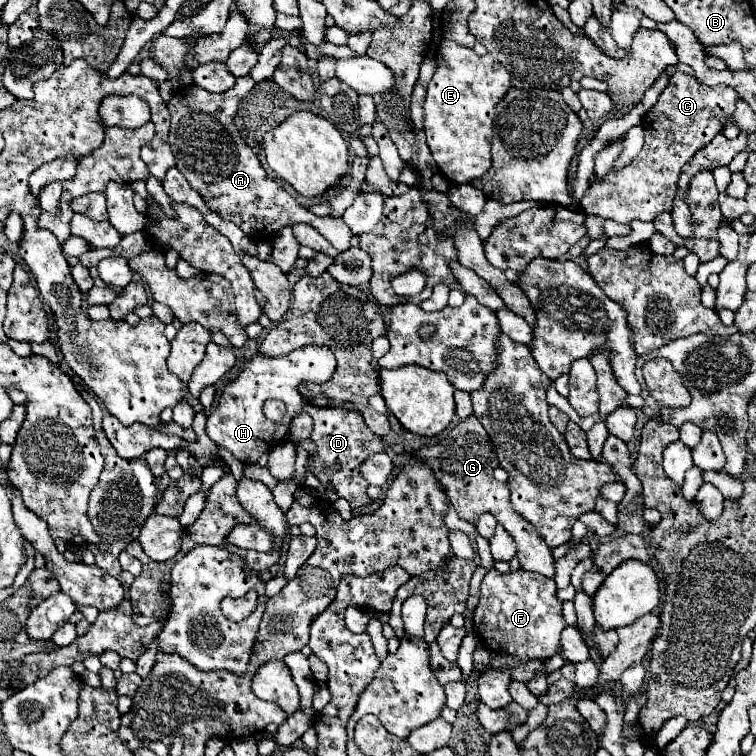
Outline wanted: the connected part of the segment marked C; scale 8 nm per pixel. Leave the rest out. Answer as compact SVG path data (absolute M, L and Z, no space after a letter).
M675 72L657 104L643 116L645 144L639 156L635 156L627 166L613 166L603 178L595 178L581 198L581 210L621 224L631 224L633 220L653 222L659 214L671 212L681 168L697 154L697 150L709 144L711 138L723 130L721 118L733 114L737 98L737 92L729 86L709 88L697 82L695 76Z

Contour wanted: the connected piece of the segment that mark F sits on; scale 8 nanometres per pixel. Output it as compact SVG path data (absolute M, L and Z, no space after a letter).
M491 568L481 582L481 600L479 600L479 606L475 608L475 634L477 634L479 642L493 652L503 652L521 662L529 662L535 658L547 660L561 652L559 638L561 638L561 630L565 628L565 620L561 616L561 606L563 606L563 602L557 602L557 586L551 578L533 574L527 570L499 574L495 568Z

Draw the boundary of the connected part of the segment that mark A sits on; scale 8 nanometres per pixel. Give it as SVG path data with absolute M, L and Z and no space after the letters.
M241 76L231 90L221 94L211 94L195 84L181 86L173 94L173 98L167 102L167 108L171 112L169 144L177 170L181 170L189 184L207 200L209 208L217 210L223 218L227 212L233 212L231 220L247 235L260 234L263 240L270 240L281 230L281 226L303 222L319 230L319 234L323 234L339 252L347 250L353 236L349 226L341 218L321 218L297 204L295 198L287 194L281 184L277 184L277 180L267 176L259 158L245 144L241 134L231 130L239 100L243 100L253 90L253 86L255 80L251 76Z

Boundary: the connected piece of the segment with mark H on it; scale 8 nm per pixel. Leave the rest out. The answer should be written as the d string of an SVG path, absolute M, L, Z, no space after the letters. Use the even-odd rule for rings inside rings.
M305 346L299 350L293 350L287 356L265 356L255 354L247 364L245 370L239 374L235 382L231 382L221 398L219 406L209 412L207 416L207 436L221 448L229 450L237 460L241 462L257 462L259 454L273 450L273 446L281 444L287 438L285 426L281 422L267 420L263 414L263 404L269 398L279 398L287 404L287 414L295 416L301 412L305 398L299 394L297 386L302 382L321 384L327 382L335 372L335 356L325 346ZM295 408L295 410L293 410Z

